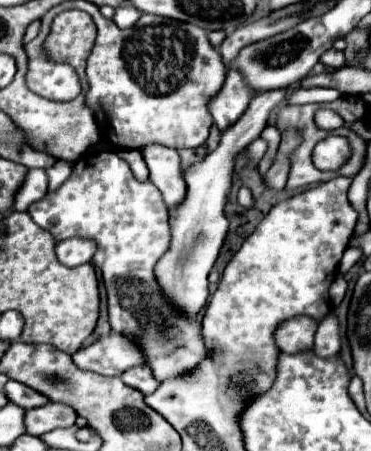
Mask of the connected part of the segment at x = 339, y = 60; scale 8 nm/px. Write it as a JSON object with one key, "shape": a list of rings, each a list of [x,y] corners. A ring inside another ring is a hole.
{"shape":[[[329,49],[327,53],[323,53],[321,63],[329,65],[333,69],[339,69],[339,67],[345,67],[345,55],[341,51],[337,51],[337,49]]]}

